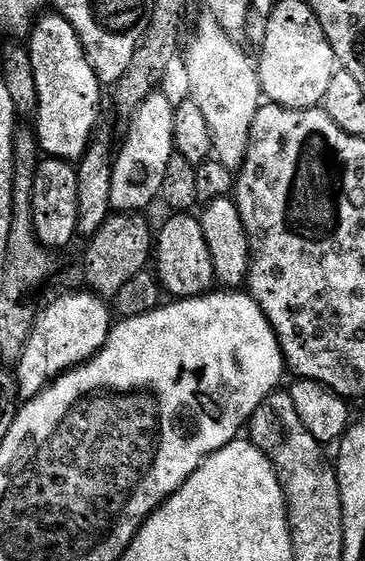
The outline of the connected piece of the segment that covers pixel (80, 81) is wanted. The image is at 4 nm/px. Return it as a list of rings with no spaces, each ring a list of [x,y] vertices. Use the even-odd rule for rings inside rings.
[[[40,16],[30,33],[31,73],[35,76],[35,93],[39,96],[39,118],[35,121],[39,145],[48,158],[76,162],[85,152],[101,119],[99,100],[104,90],[77,31],[64,17]]]

